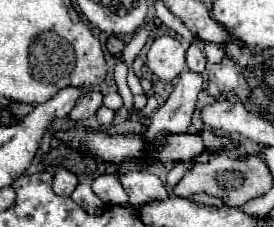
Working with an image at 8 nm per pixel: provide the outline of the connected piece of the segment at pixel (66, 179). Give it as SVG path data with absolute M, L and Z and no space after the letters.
M59 169L59 171L55 173L53 191L55 191L57 195L69 195L69 193L75 189L75 185L77 185L77 177L75 177L71 171Z

